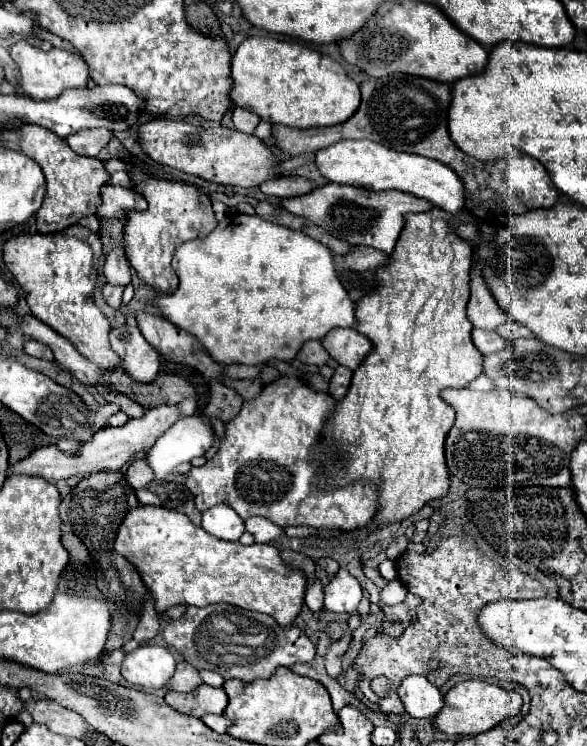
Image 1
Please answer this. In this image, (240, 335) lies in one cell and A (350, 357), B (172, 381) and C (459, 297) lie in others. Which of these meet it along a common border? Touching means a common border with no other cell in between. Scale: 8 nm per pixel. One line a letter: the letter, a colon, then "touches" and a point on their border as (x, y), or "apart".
A: touches (337, 327)
B: apart
C: touches (355, 315)

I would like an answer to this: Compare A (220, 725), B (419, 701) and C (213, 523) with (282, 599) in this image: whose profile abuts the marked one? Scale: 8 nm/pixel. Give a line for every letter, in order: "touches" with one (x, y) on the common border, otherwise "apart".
A: apart
B: apart
C: touches (217, 536)

